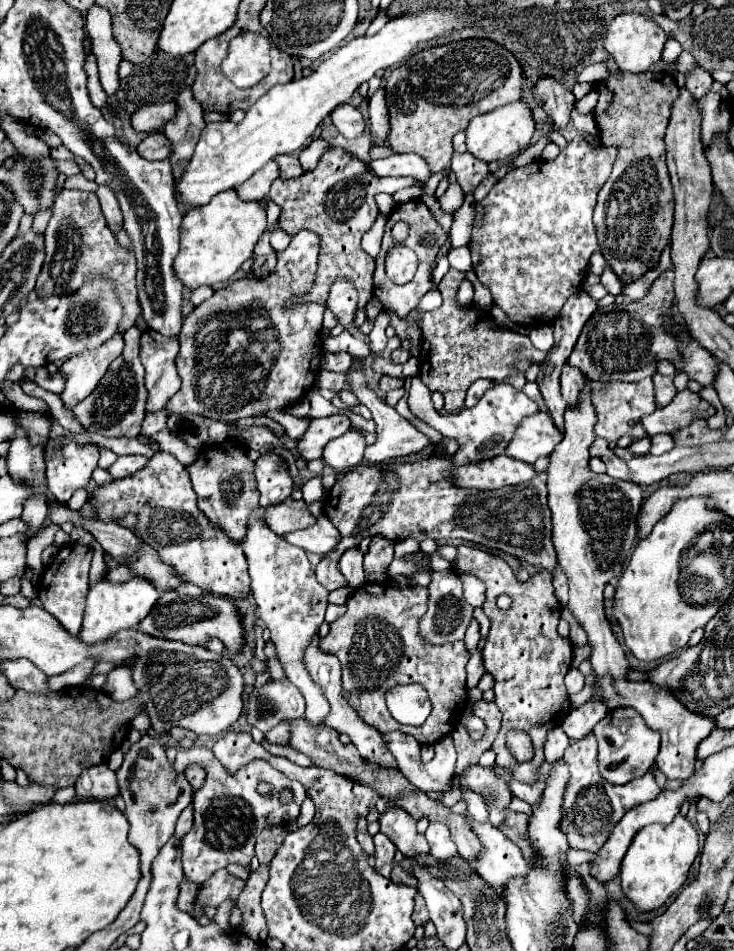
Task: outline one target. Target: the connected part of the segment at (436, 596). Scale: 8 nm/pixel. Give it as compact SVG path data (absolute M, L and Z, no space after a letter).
M448 570L448 572L432 572L432 582L430 582L428 588L430 588L430 602L428 602L426 616L420 620L420 634L426 640L430 640L432 644L446 644L446 642L464 640L466 628L472 622L474 608L462 596L460 578L452 570Z

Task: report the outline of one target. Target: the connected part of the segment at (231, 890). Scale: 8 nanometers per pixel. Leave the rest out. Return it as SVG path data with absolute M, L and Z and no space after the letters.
M218 870L214 872L212 878L208 878L198 892L198 900L196 900L196 908L194 908L194 916L202 914L202 908L208 906L218 906L224 900L232 898L236 900L238 894L242 892L244 882L240 878L234 878L232 874L228 874L228 870Z

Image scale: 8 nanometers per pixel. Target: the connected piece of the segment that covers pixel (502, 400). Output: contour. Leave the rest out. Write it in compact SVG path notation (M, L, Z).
M418 375L412 378L408 395L409 409L417 418L440 432L442 436L456 438L460 448L454 454L454 460L458 464L482 462L482 460L504 454L504 448L510 442L510 438L512 438L514 430L518 428L518 424L526 416L532 416L532 414L538 412L538 406L522 390L516 390L510 384L496 384L494 388L488 388L486 394L480 398L480 402L474 408L462 408L456 414L440 415L433 408L431 391L424 385Z

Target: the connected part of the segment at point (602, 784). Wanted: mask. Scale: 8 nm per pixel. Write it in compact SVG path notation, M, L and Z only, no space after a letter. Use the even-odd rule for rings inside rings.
M590 732L582 740L570 744L564 752L564 758L562 758L562 762L566 762L566 766L570 770L570 780L566 784L560 828L566 834L570 848L588 850L588 852L598 852L604 846L604 842L608 840L614 826L622 820L622 816L630 808L634 808L642 802L654 800L660 794L660 788L650 772L646 776L636 778L636 780L622 784L622 786L606 782L602 778L602 774L598 772L596 756L598 756L598 742L596 742L594 732Z

